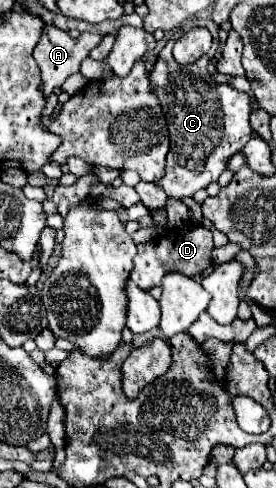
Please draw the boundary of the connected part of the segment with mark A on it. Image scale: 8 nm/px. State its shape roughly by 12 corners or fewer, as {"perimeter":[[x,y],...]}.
{"perimeter":[[47,24],[35,60],[43,94],[53,94],[103,36],[73,40]]}

